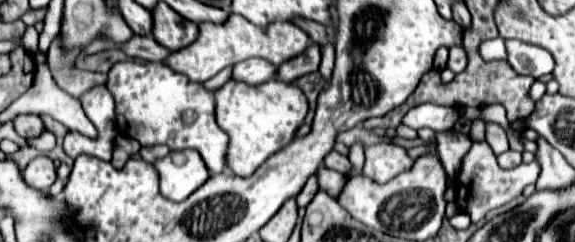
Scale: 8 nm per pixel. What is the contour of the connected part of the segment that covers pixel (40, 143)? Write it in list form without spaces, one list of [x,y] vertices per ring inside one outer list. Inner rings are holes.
[[[46,130],[44,136],[40,136],[36,140],[28,140],[28,144],[42,154],[42,152],[50,152],[56,146],[56,140],[54,140],[54,134],[50,130]]]

